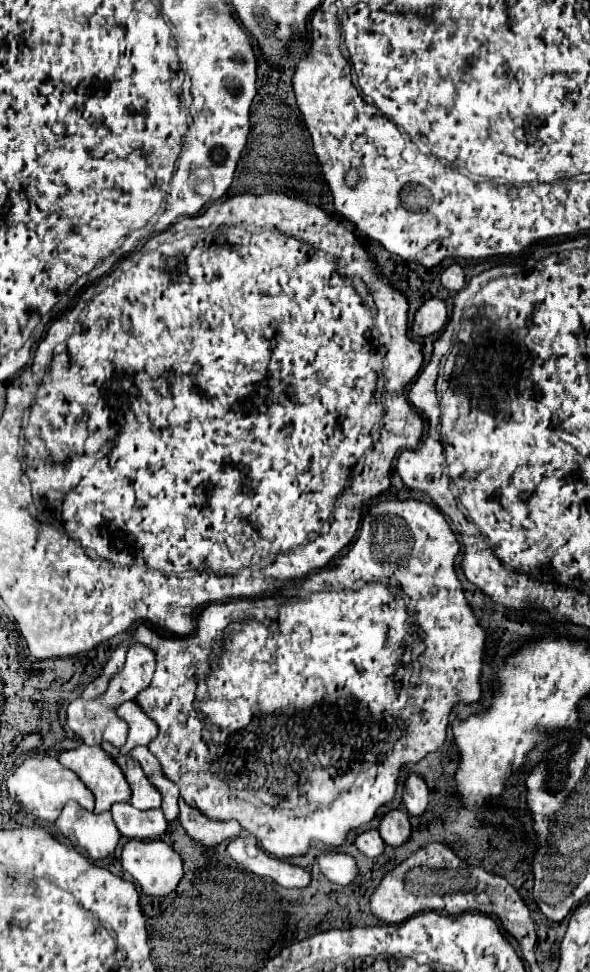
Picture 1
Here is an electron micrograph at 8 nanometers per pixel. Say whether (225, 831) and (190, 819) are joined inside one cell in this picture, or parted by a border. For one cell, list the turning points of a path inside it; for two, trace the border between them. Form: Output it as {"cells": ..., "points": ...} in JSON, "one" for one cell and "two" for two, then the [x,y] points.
{"cells":"one","points":[[206,829]]}

